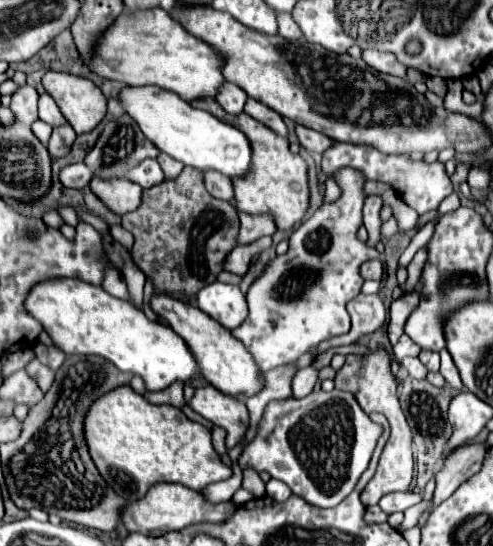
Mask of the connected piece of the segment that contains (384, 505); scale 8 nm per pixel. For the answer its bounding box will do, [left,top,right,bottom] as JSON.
[379,492,421,516]

